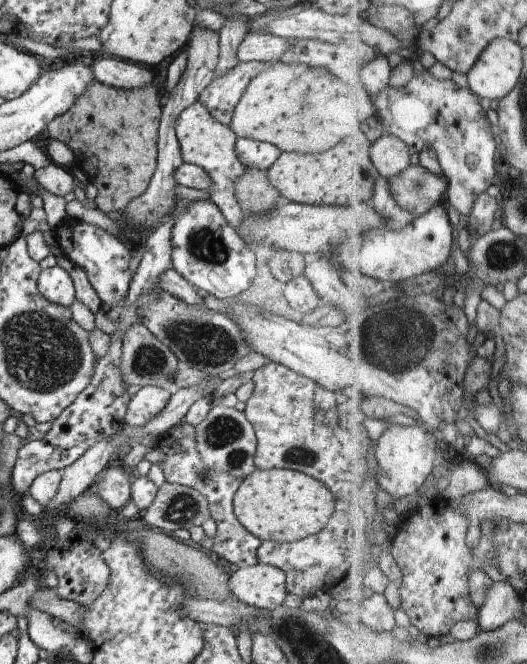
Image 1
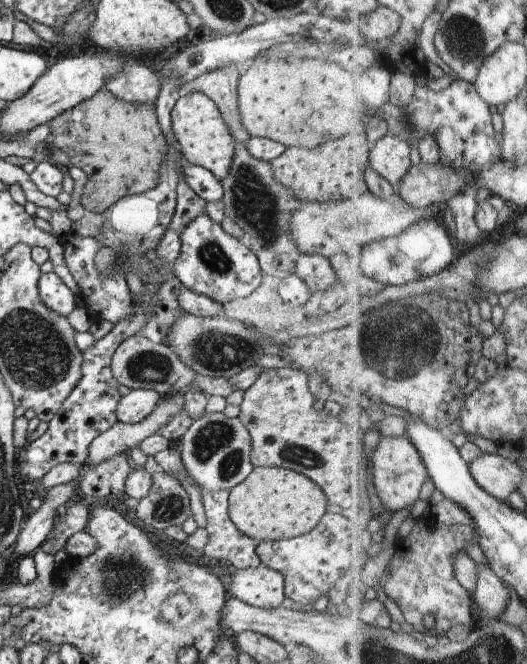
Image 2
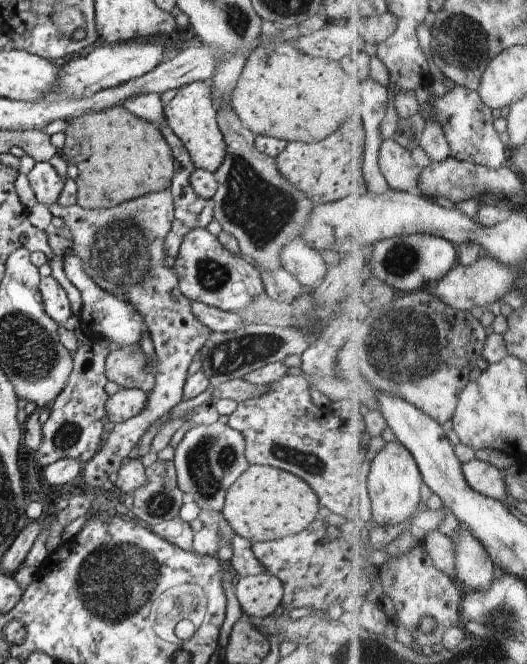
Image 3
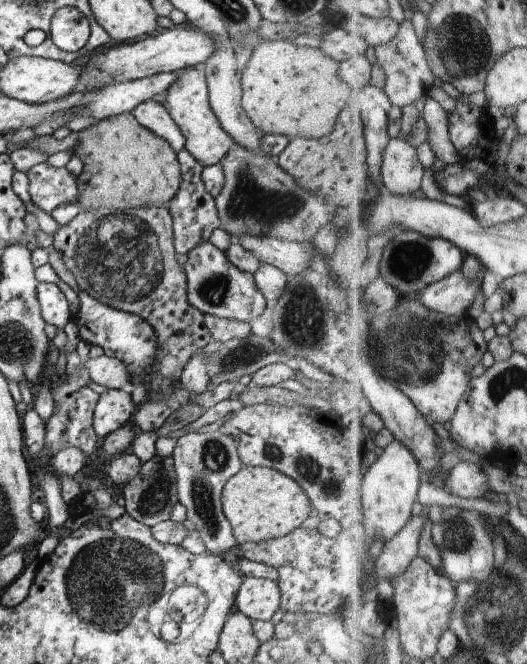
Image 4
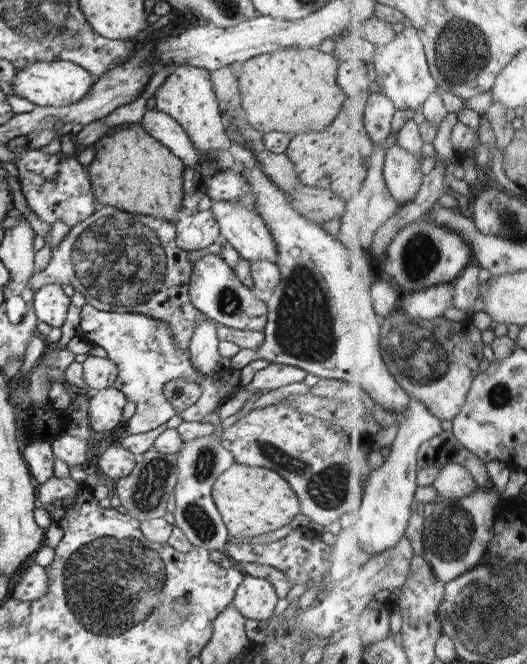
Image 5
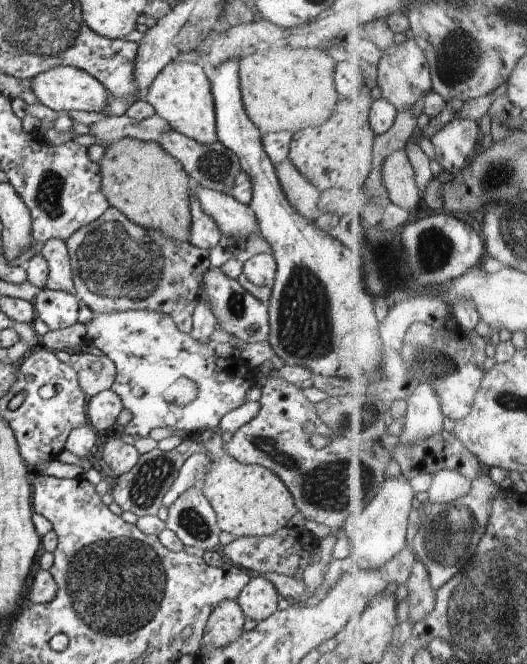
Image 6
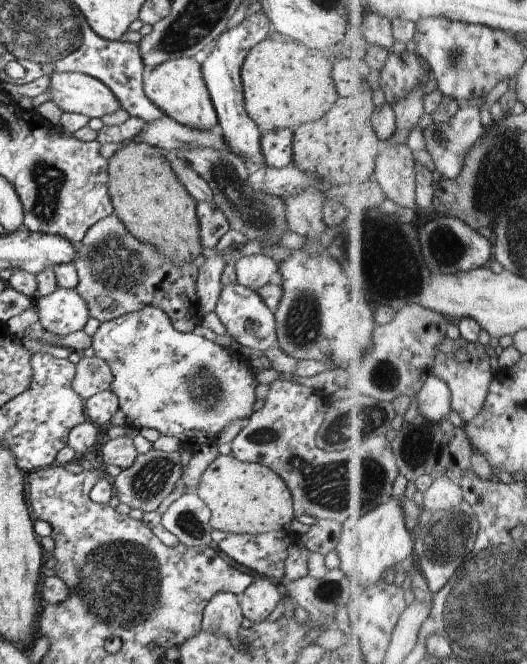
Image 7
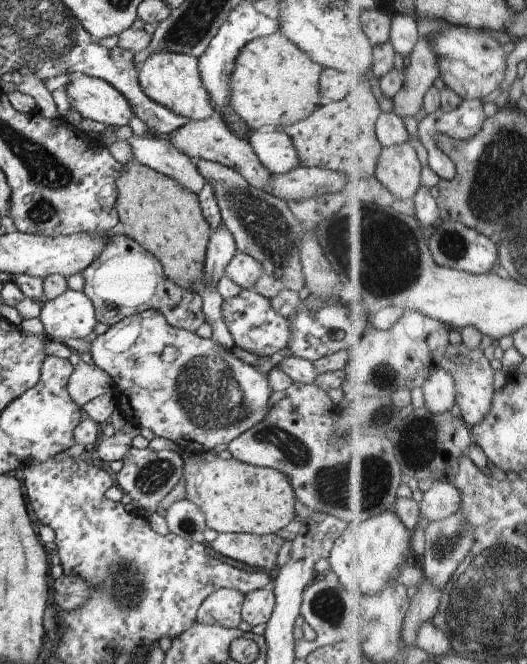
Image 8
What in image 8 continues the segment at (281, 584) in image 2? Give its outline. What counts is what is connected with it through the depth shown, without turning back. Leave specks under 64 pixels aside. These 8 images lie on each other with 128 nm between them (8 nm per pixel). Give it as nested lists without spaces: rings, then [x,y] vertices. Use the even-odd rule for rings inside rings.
[[[271,586],[258,588],[244,596],[241,618],[250,626],[266,624],[275,607],[275,592]]]

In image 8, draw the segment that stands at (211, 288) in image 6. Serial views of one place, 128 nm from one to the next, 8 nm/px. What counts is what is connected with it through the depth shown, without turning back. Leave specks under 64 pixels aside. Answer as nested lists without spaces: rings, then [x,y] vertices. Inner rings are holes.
[[[242,289],[237,296],[222,302],[222,320],[228,327],[228,332],[235,346],[247,350],[256,356],[272,356],[284,348],[288,348],[290,340],[290,322],[285,316],[276,312],[270,300],[253,289]]]

